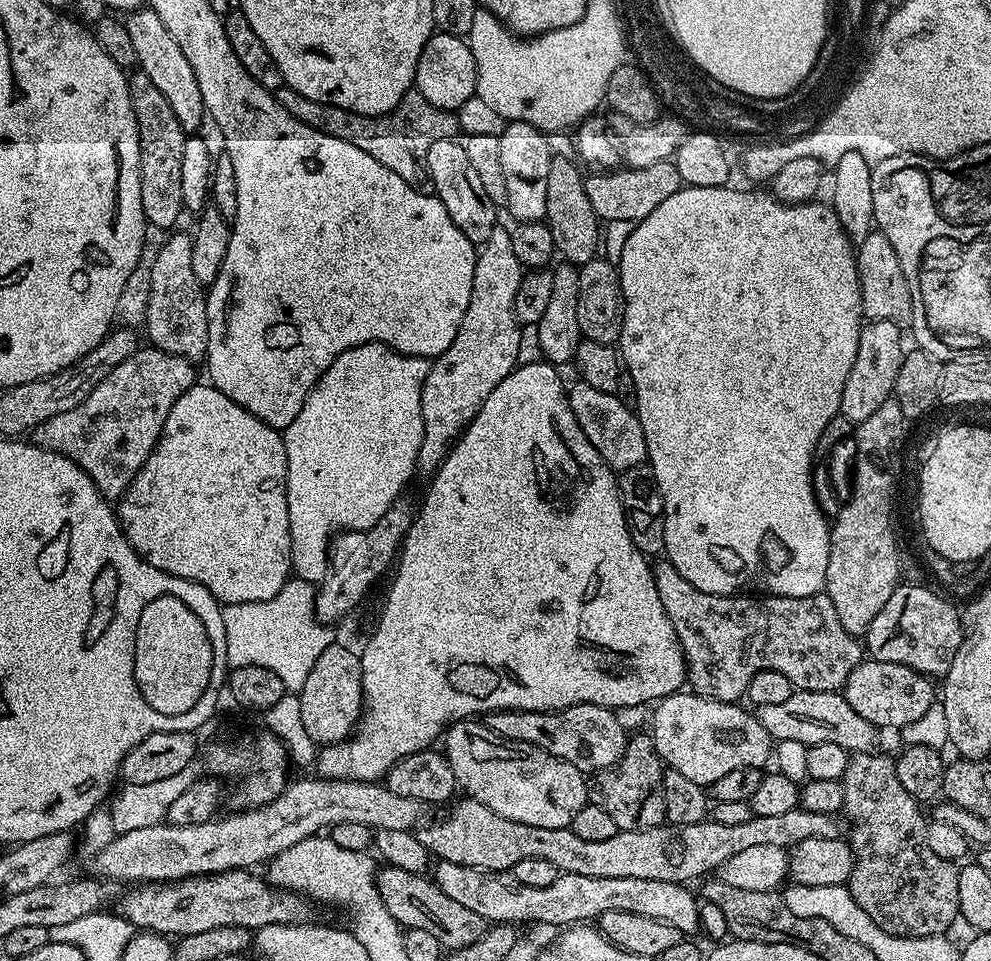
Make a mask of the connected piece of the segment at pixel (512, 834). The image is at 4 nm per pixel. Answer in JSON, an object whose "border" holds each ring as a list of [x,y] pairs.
{"border":[[[471,798],[457,799],[448,810],[445,816],[432,821],[429,819],[419,829],[418,837],[422,846],[437,861],[449,860],[491,872],[507,872],[522,862],[522,858],[542,858],[545,862],[554,862],[560,873],[586,874],[586,878],[658,878],[658,882],[688,884],[699,876],[707,877],[715,873],[722,862],[753,846],[778,846],[791,850],[798,846],[798,842],[806,842],[806,838],[838,840],[842,836],[836,816],[818,814],[799,806],[777,816],[753,816],[738,826],[724,826],[709,818],[690,826],[677,824],[644,826],[629,832],[617,830],[614,838],[605,838],[603,842],[578,838],[571,827],[543,828],[510,822],[510,818],[494,814],[490,806],[482,806],[482,802]]]}

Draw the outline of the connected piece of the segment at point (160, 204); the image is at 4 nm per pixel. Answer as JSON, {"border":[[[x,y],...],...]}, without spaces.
{"border":[[[139,70],[133,71],[128,76],[128,89],[130,90],[130,102],[134,110],[134,118],[138,126],[138,146],[140,147],[140,185],[142,186],[142,210],[144,219],[149,225],[156,228],[168,228],[172,230],[177,227],[176,219],[185,215],[184,203],[182,202],[182,150],[186,150],[186,133],[182,130],[182,122],[174,115],[170,102],[146,78],[146,74]]]}

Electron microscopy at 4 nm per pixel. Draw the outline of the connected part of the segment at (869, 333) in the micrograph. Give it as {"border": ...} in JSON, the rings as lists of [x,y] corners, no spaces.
{"border":[[[894,322],[865,323],[860,329],[858,354],[854,358],[854,366],[850,370],[850,378],[846,378],[846,386],[842,390],[840,415],[845,416],[852,425],[866,422],[882,402],[886,402],[893,395],[898,366],[902,366],[906,345],[900,337],[901,325]]]}

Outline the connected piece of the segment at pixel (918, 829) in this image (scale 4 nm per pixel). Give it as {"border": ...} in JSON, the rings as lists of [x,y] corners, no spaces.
{"border":[[[875,751],[858,752],[849,755],[846,774],[842,781],[844,785],[842,812],[843,815],[848,815],[849,822],[853,824],[850,843],[852,846],[852,856],[856,859],[846,887],[850,890],[854,902],[858,902],[858,906],[862,906],[862,910],[866,910],[866,914],[870,914],[871,920],[878,922],[878,926],[882,926],[882,930],[886,930],[886,934],[909,936],[910,938],[945,935],[945,933],[949,931],[947,928],[950,927],[952,923],[957,923],[960,915],[960,907],[958,906],[958,874],[960,873],[960,869],[953,861],[938,858],[938,854],[934,854],[934,850],[930,850],[930,842],[928,841],[929,817],[924,817],[924,812],[920,809],[923,808],[921,801],[914,799],[914,797],[902,787],[902,782],[898,782],[895,759],[893,759],[891,755],[889,757],[876,755],[877,753]]]}

